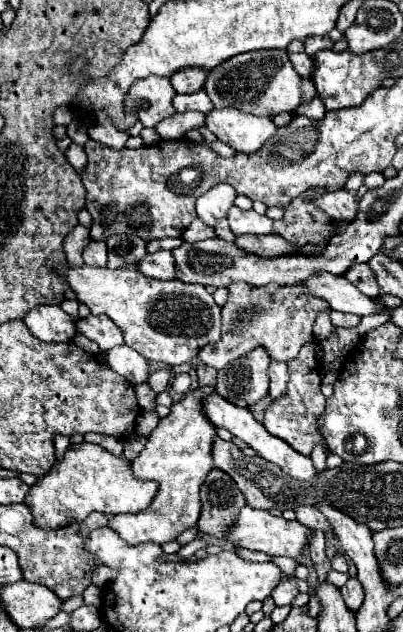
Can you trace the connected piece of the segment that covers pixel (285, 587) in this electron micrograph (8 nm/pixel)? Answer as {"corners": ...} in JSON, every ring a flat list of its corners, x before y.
{"corners":[[286,579,282,581,274,591,272,591,272,599,276,605,290,605,292,599,298,595,298,585,296,579]]}

